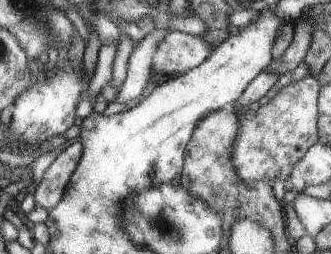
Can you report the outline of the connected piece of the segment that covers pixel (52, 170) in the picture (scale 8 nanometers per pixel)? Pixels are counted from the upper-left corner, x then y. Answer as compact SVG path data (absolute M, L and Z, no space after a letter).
M76 140L58 154L56 160L44 172L44 178L38 181L38 187L34 192L38 206L49 211L62 200L70 177L82 158L82 150L84 150L84 146L82 146L81 140Z

